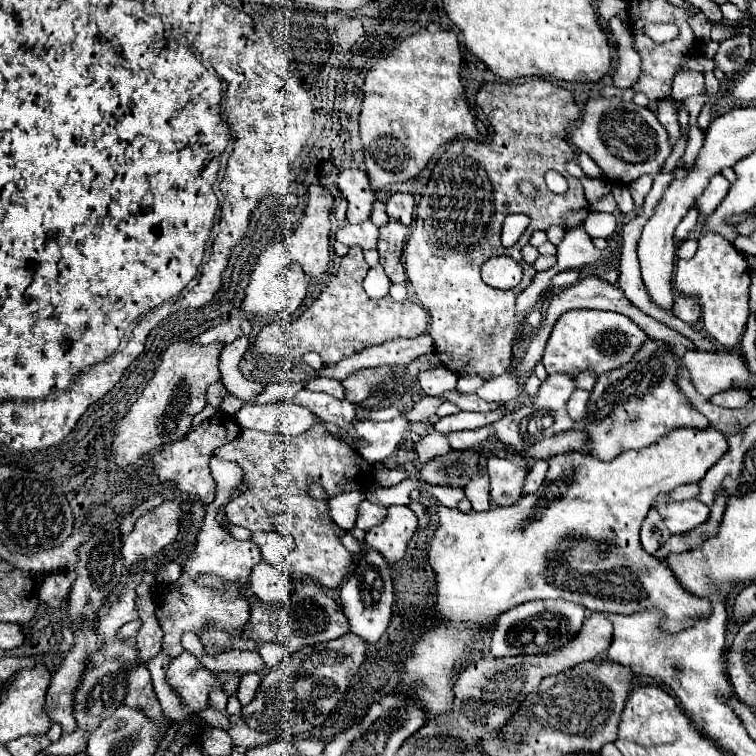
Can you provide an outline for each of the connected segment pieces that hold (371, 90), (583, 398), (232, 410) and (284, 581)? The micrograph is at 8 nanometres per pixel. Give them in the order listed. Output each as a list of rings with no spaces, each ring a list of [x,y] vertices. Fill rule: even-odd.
[[[422,29],[400,41],[368,69],[358,123],[366,173],[374,189],[412,179],[430,161],[434,149],[446,141],[456,137],[483,141],[488,137],[486,127],[466,103],[460,83],[460,63],[462,55],[454,31],[430,33]]]
[[[576,389],[568,401],[568,411],[570,411],[570,417],[580,421],[582,415],[586,413],[586,405],[588,405],[588,391],[582,391],[582,389]]]
[[[226,393],[224,397],[222,397],[222,403],[220,403],[220,409],[222,409],[222,413],[228,413],[228,415],[236,415],[238,411],[240,411],[240,407],[244,407],[246,403],[242,401],[242,399],[238,399],[236,395],[232,395],[232,393]]]
[[[260,561],[250,575],[250,591],[268,603],[282,603],[294,591],[294,581],[284,575],[278,567]]]

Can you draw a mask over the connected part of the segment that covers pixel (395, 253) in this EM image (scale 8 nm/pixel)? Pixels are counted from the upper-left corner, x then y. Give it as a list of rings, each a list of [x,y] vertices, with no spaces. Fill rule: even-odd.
[[[398,223],[382,225],[380,237],[378,237],[380,265],[384,267],[392,283],[402,283],[402,285],[408,283],[406,271],[402,265],[402,251],[406,247],[406,237],[408,237],[408,229]]]

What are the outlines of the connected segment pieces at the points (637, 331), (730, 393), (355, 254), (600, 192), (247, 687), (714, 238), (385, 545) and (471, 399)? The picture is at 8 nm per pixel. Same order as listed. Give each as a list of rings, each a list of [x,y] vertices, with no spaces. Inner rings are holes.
[[[568,311],[556,321],[542,363],[548,375],[560,373],[576,377],[582,371],[604,375],[612,369],[630,363],[634,355],[642,349],[646,339],[648,335],[638,325],[634,325],[626,315],[610,311]]]
[[[726,389],[726,391],[716,393],[710,401],[712,401],[714,405],[718,405],[718,407],[734,409],[734,407],[744,407],[744,405],[750,401],[750,395],[748,395],[748,391],[744,391],[744,389]]]
[[[358,245],[350,247],[348,255],[340,259],[338,273],[334,273],[318,299],[296,319],[274,321],[266,325],[254,341],[254,351],[260,354],[262,368],[271,369],[273,364],[288,362],[288,357],[302,357],[304,353],[318,353],[324,365],[334,365],[348,355],[354,355],[366,347],[380,345],[396,337],[416,337],[428,327],[428,313],[414,301],[398,303],[392,297],[370,299],[362,289],[362,281],[368,273],[368,263],[364,261],[362,249]]]
[[[582,177],[580,179],[582,181],[582,187],[584,187],[584,191],[586,191],[586,199],[592,203],[592,201],[596,201],[596,199],[600,199],[600,197],[604,197],[604,195],[608,195],[610,193],[610,183],[606,183],[606,179],[602,179],[602,177],[598,177],[598,179],[592,179],[592,177]]]
[[[246,673],[246,675],[242,675],[242,681],[240,681],[240,687],[238,687],[238,693],[236,693],[236,697],[240,699],[242,705],[250,703],[250,699],[256,697],[258,683],[262,683],[262,677],[258,673]]]
[[[706,233],[698,239],[698,251],[692,259],[678,259],[676,263],[676,291],[698,295],[704,307],[704,329],[722,347],[734,349],[746,331],[748,321],[748,287],[750,269],[740,251],[734,249],[718,233]]]
[[[408,505],[388,507],[386,519],[366,531],[366,543],[378,549],[388,563],[404,557],[406,545],[418,527],[418,519]]]
[[[456,389],[454,391],[446,391],[444,395],[440,395],[440,399],[454,403],[460,411],[490,411],[490,409],[500,405],[500,403],[494,403],[494,405],[486,403],[478,395],[460,395]]]

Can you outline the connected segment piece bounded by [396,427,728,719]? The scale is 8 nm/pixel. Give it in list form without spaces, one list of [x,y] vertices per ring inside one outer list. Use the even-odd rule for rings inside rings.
[[[684,427],[672,431],[666,439],[654,443],[654,447],[624,451],[608,463],[594,459],[588,453],[556,455],[548,461],[550,469],[538,491],[520,497],[520,501],[510,507],[496,507],[484,513],[462,513],[438,505],[440,525],[426,555],[428,565],[436,575],[434,617],[428,619],[426,631],[408,643],[408,655],[404,655],[400,663],[396,695],[420,703],[428,719],[450,713],[454,703],[452,685],[460,671],[468,665],[468,659],[480,659],[490,651],[492,621],[530,599],[564,599],[584,605],[590,611],[624,615],[658,607],[666,615],[666,631],[682,631],[682,627],[690,627],[690,619],[710,613],[710,603],[706,603],[706,599],[682,591],[666,563],[642,549],[638,533],[656,495],[672,491],[682,483],[700,481],[726,449],[726,435],[720,431],[688,431]]]

